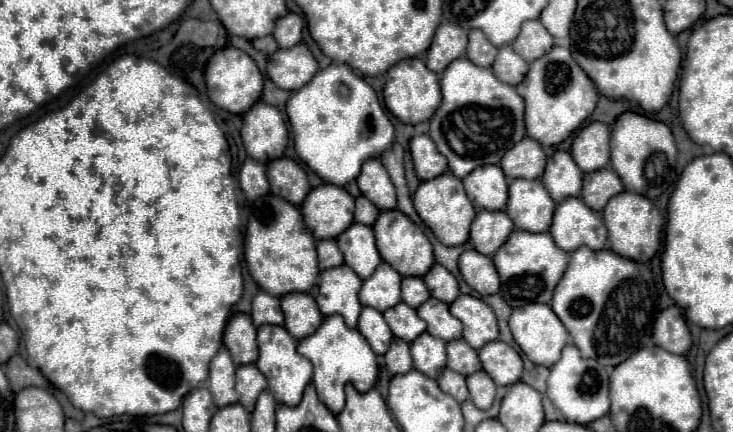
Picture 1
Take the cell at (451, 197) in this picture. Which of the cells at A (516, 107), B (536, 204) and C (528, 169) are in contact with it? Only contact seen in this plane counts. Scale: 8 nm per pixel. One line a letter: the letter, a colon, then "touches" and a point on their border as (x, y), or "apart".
A: touches (454, 175)
B: apart
C: apart

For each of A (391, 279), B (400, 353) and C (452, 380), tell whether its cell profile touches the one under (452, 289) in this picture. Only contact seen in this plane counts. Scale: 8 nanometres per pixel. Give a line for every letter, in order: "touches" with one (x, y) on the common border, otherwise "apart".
A: apart
B: apart
C: apart

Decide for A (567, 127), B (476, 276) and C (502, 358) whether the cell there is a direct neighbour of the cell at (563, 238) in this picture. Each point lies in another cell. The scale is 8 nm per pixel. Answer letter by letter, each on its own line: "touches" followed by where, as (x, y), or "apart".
A: apart
B: apart
C: apart

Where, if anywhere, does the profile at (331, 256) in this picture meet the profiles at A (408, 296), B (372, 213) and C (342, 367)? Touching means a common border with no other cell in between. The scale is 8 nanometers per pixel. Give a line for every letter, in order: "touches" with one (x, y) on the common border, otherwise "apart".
A: apart
B: apart
C: apart

